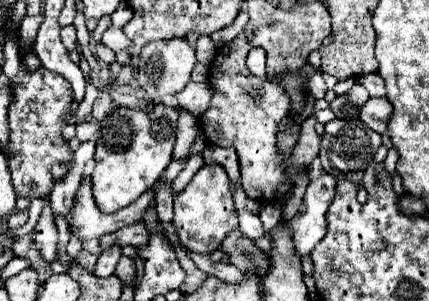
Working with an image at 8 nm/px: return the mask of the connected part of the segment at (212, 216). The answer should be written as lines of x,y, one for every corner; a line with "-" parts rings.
203,166
187,184
187,188
175,196
173,226
179,234
179,242
197,254
213,254
221,246
223,238
239,228
237,210
231,196
231,180
223,166

